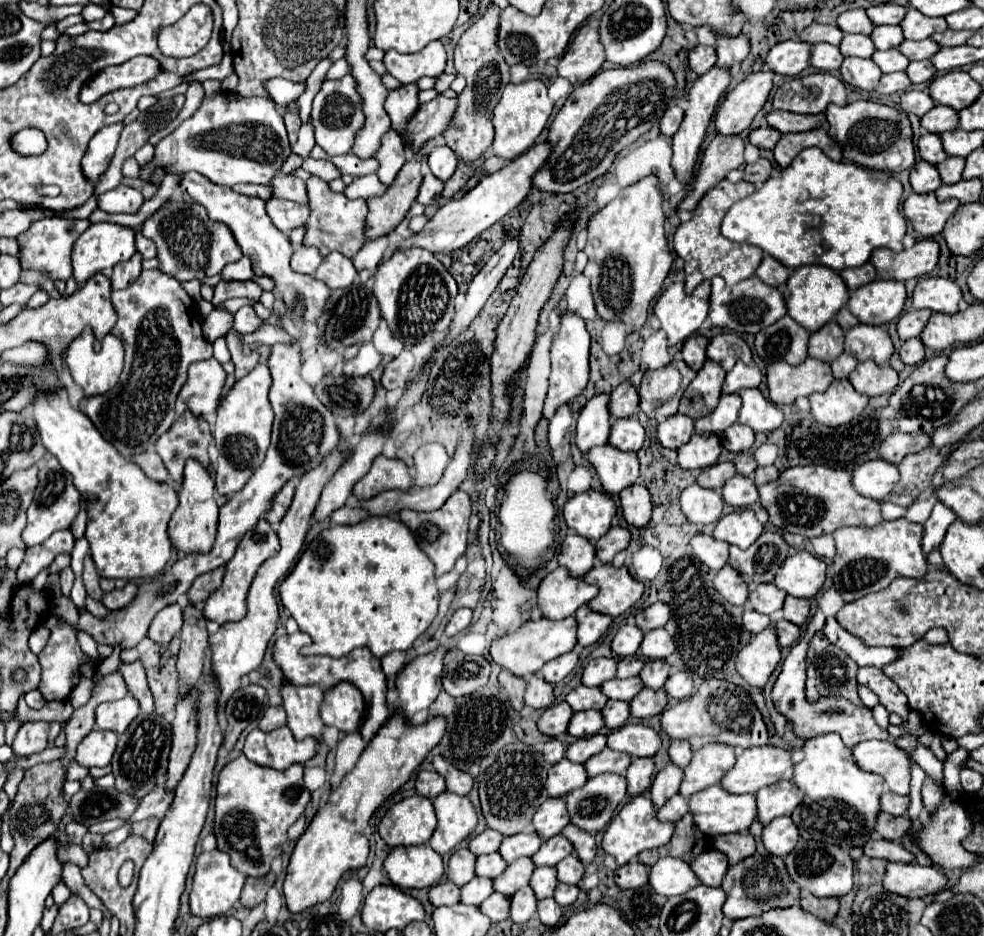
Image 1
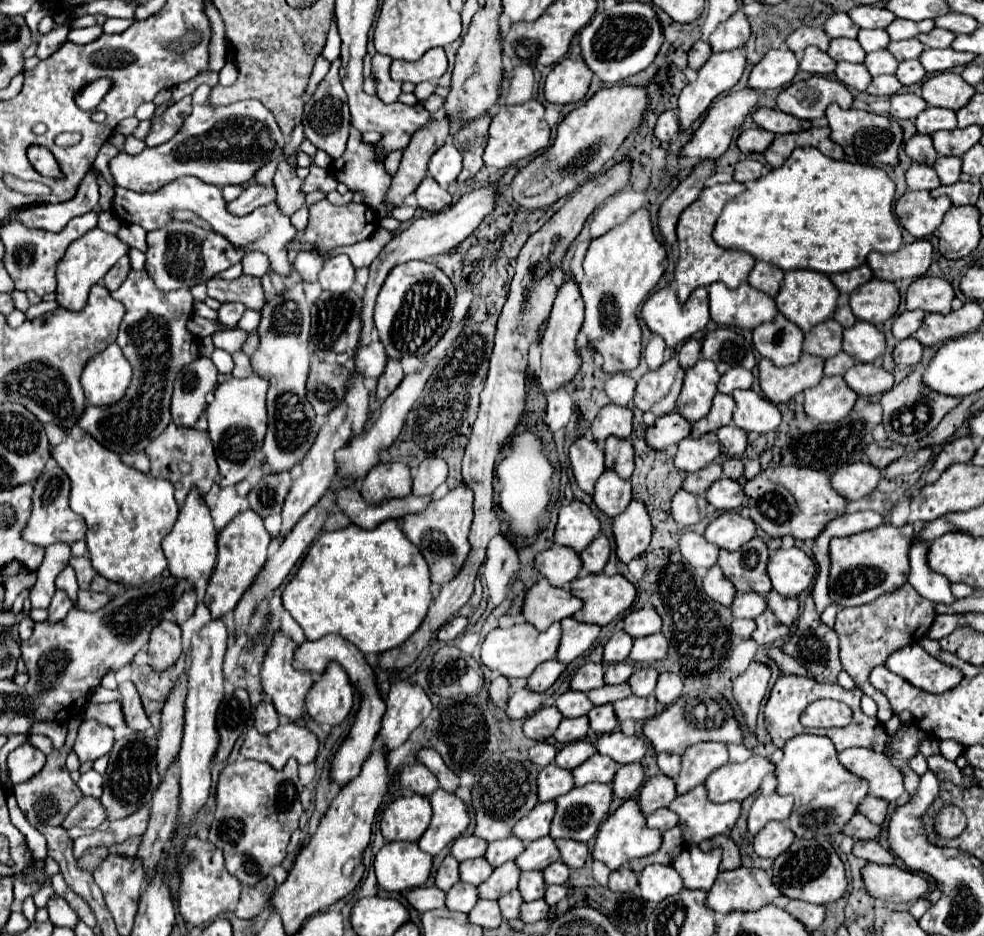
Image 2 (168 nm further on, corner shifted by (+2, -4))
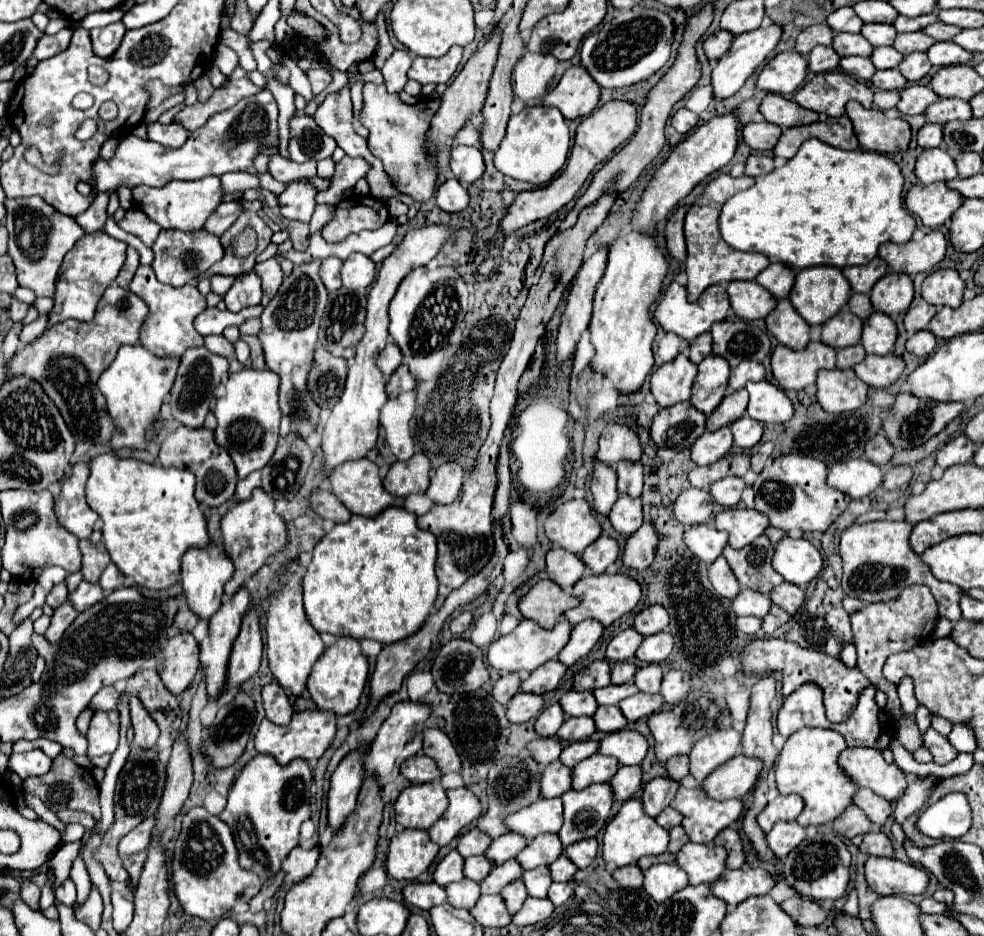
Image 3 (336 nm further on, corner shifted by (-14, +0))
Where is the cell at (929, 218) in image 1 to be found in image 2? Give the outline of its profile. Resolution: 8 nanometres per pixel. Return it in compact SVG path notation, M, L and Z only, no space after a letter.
M906 191L896 207L894 213L900 225L916 239L930 237L942 223L942 217L952 207L948 197L932 199L928 191Z

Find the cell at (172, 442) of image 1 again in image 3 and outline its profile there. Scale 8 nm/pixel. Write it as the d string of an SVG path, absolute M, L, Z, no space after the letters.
M180 425L174 433L170 433L162 445L160 445L160 463L164 467L176 467L176 469L188 469L196 475L196 499L208 507L218 507L226 503L236 489L238 475L234 469L234 463L226 449L218 447L214 443L214 431L210 429L188 429Z

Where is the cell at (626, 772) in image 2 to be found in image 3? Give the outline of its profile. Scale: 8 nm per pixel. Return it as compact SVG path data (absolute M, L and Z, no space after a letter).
M618 767L616 775L608 781L612 785L616 801L626 801L636 795L642 781L642 769L640 767Z

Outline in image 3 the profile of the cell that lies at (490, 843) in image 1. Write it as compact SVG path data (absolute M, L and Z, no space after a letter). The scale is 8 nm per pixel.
M470 829L466 833L462 833L458 837L458 847L456 851L466 859L466 857L472 857L472 855L482 855L488 845L490 845L490 837L486 833L482 833L480 829Z

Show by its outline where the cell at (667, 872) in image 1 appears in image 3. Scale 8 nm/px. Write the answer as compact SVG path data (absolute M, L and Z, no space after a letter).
M676 863L652 865L650 869L644 871L644 891L656 903L666 901L686 885L688 885L688 875Z

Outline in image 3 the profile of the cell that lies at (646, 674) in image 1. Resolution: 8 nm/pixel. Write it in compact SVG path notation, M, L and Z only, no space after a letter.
M642 665L636 671L634 685L642 693L658 693L660 691L660 683L662 683L662 669L658 665Z

